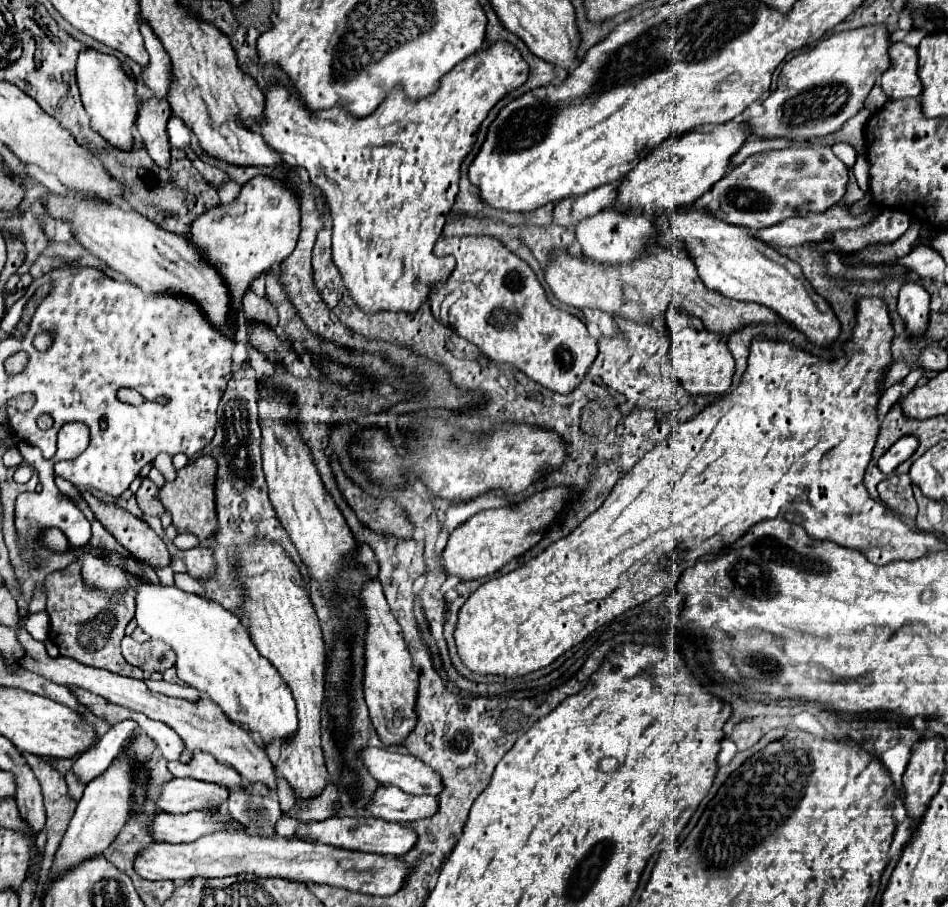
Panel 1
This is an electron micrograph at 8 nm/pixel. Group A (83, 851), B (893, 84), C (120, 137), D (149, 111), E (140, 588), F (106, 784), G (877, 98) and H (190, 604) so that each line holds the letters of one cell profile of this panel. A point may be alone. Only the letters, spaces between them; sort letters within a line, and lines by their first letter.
A F
B
C
D
E H
G

